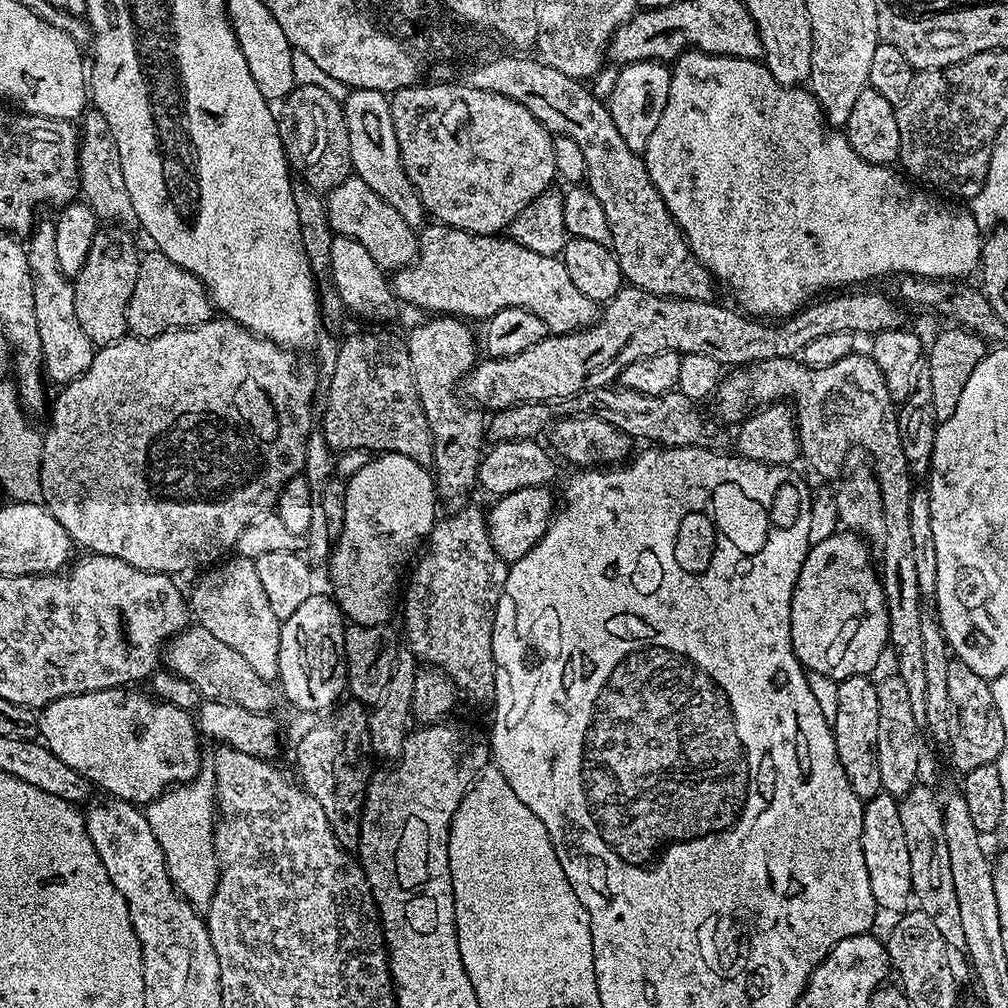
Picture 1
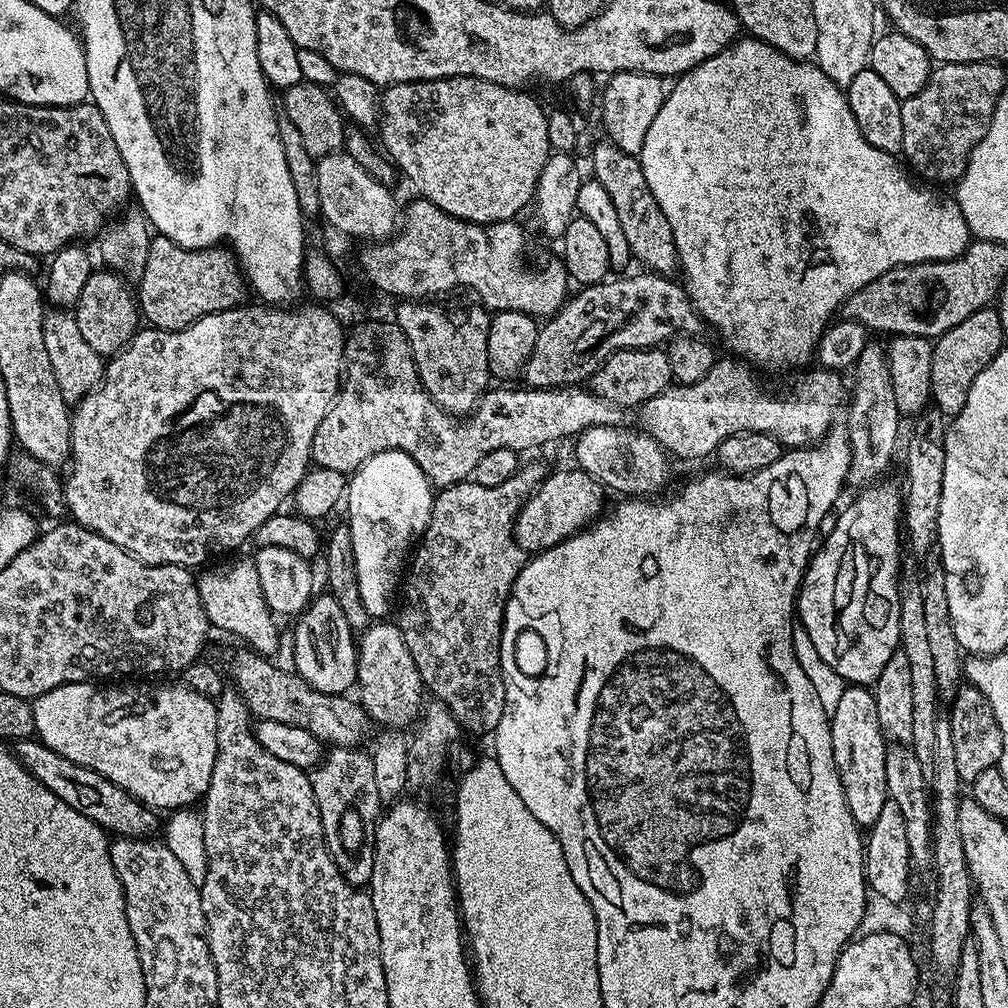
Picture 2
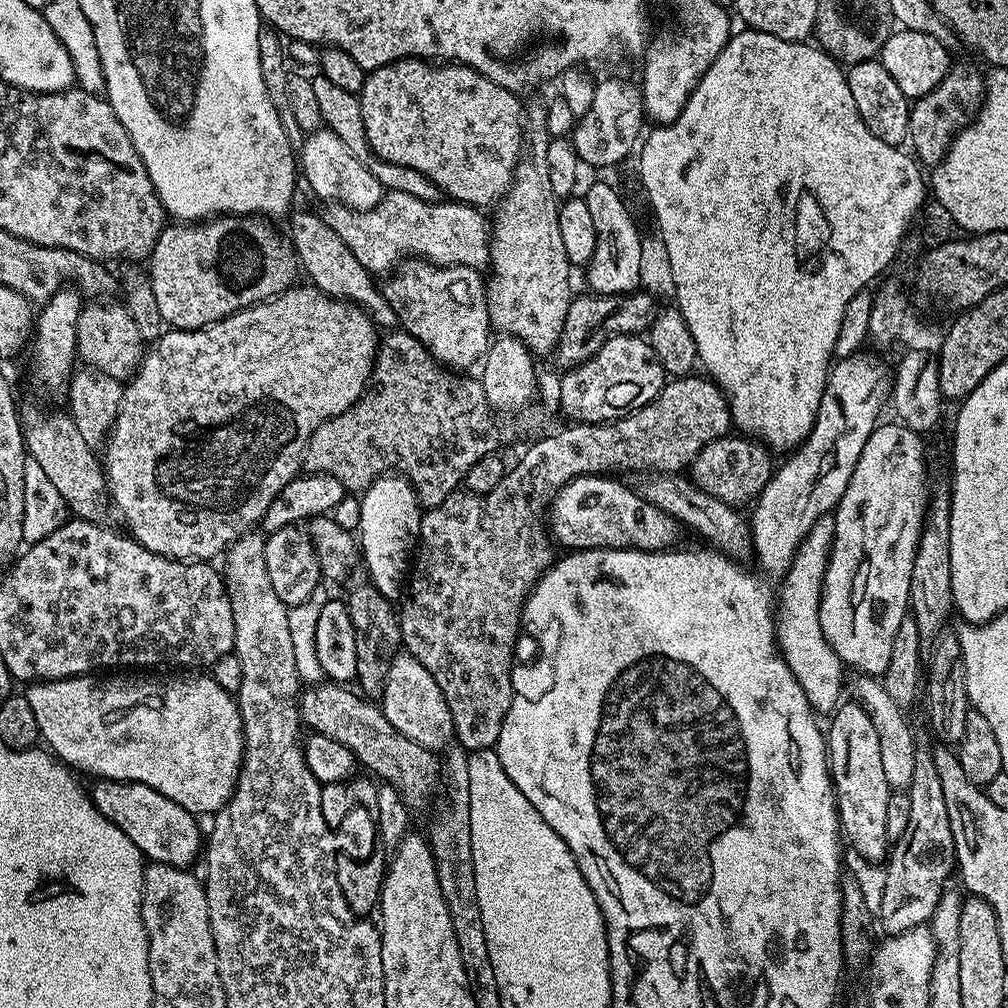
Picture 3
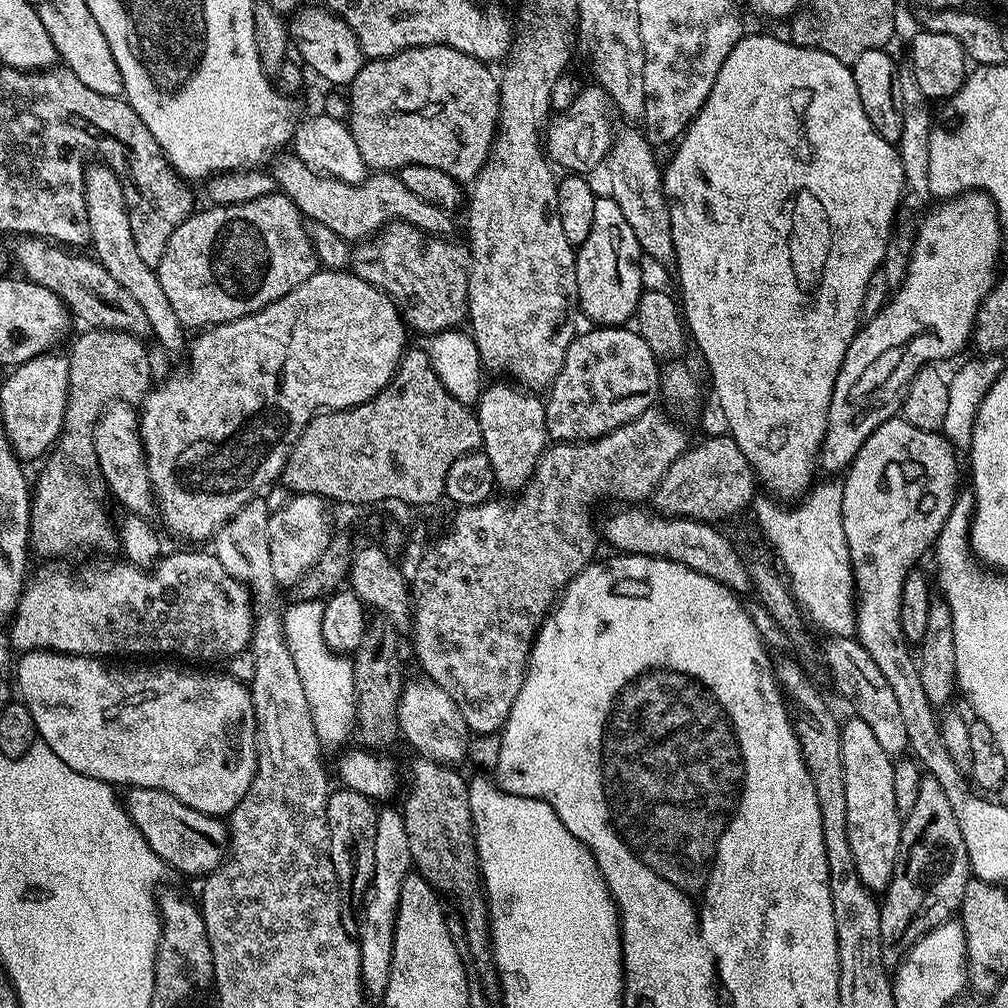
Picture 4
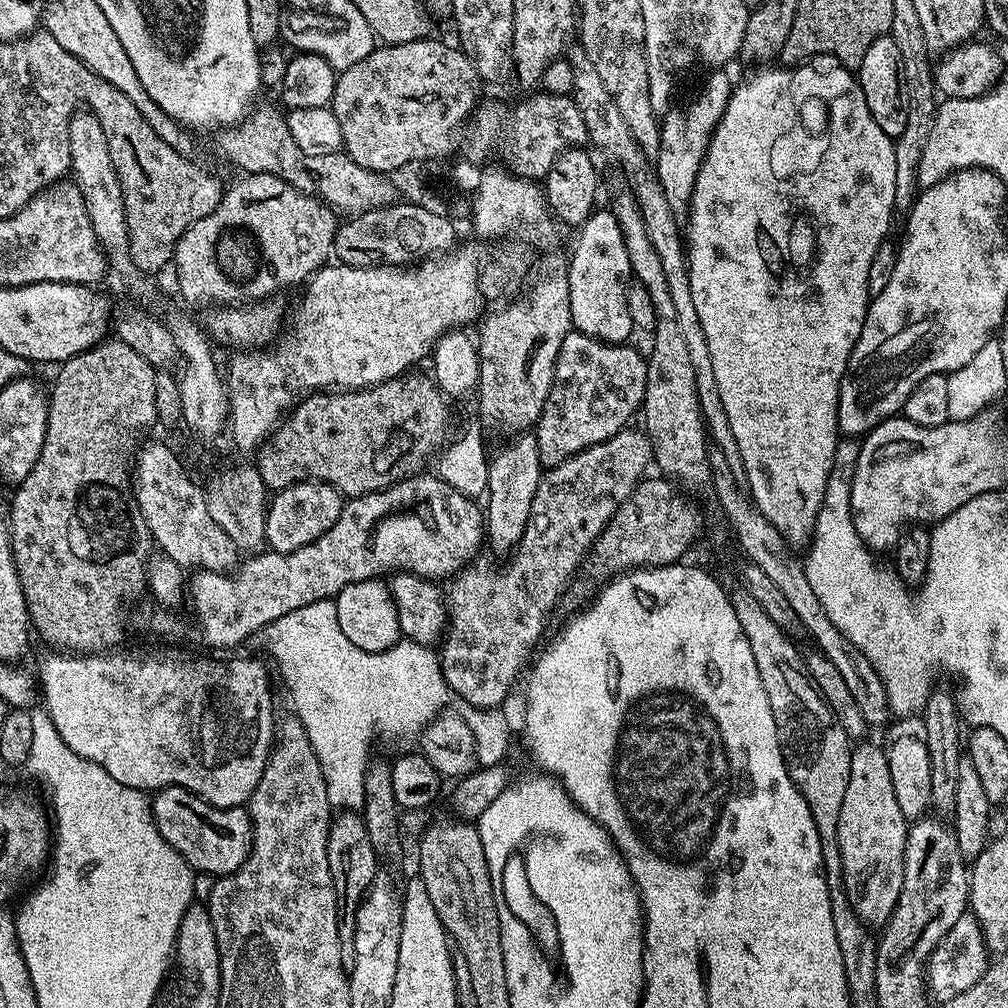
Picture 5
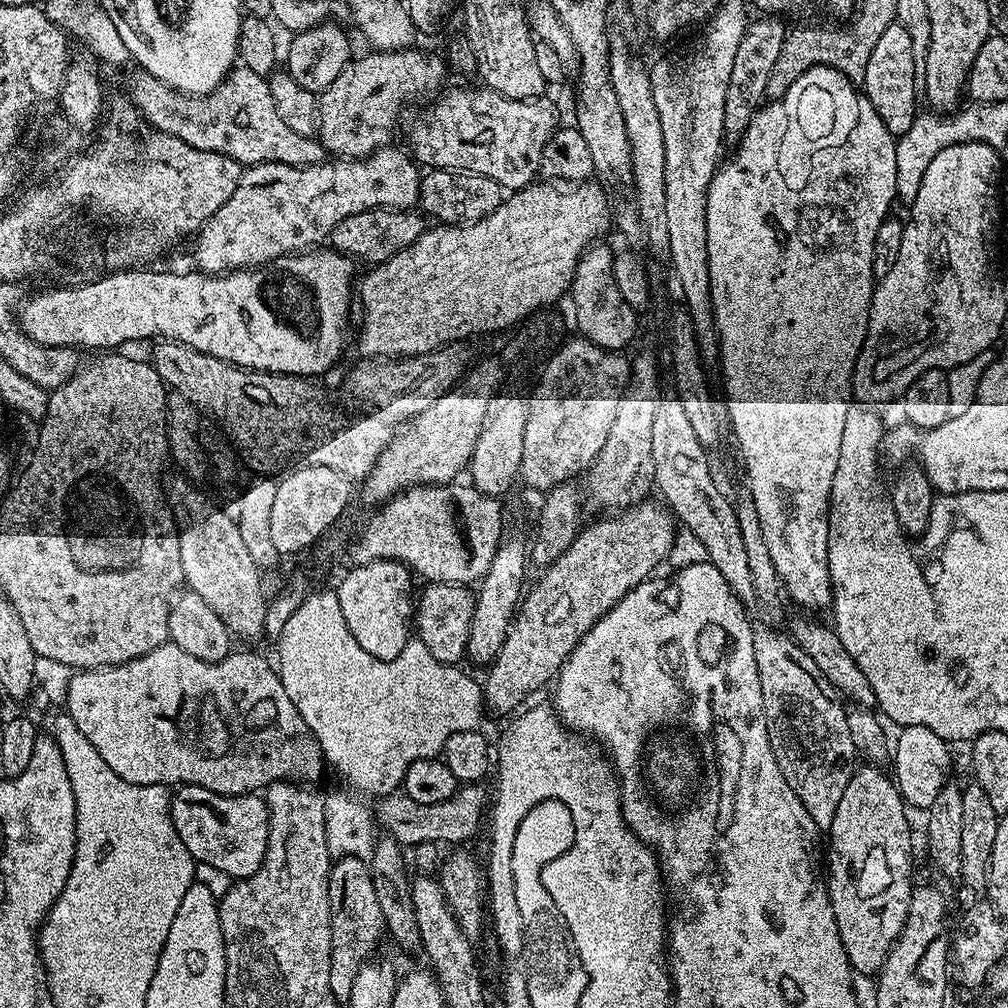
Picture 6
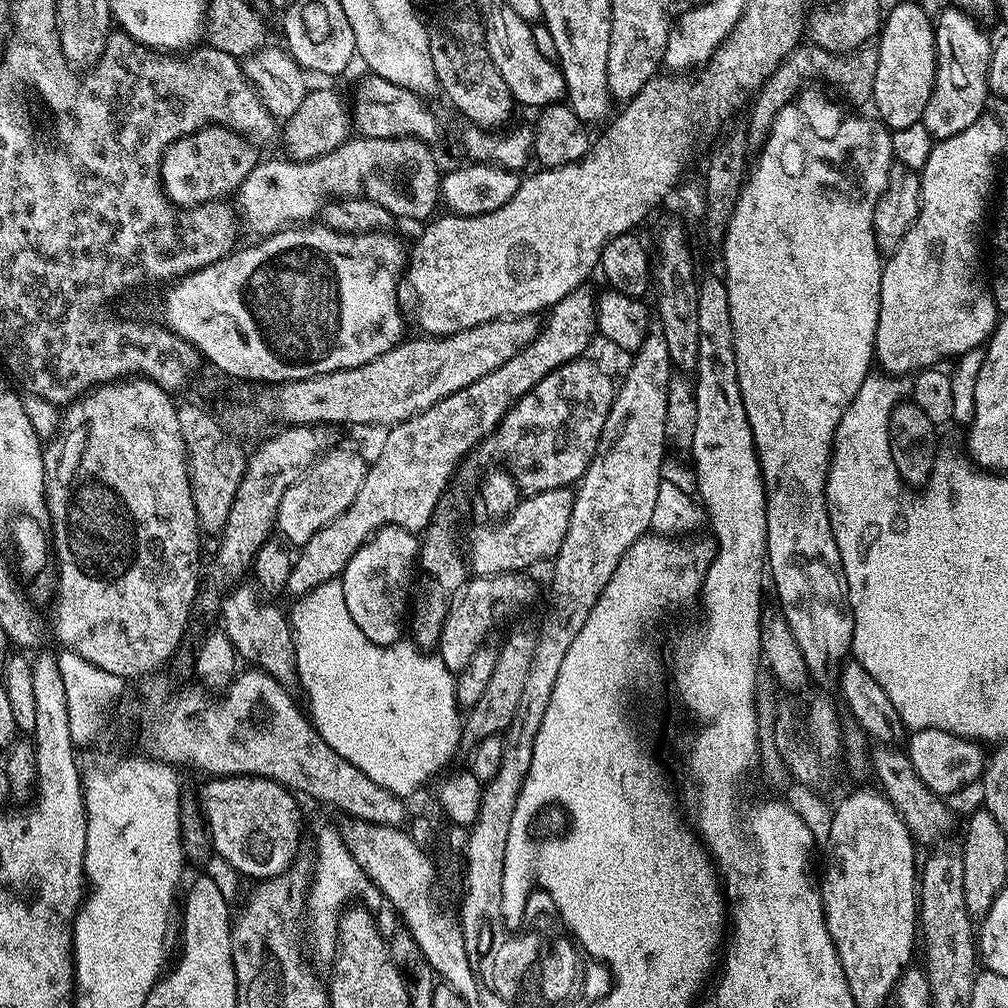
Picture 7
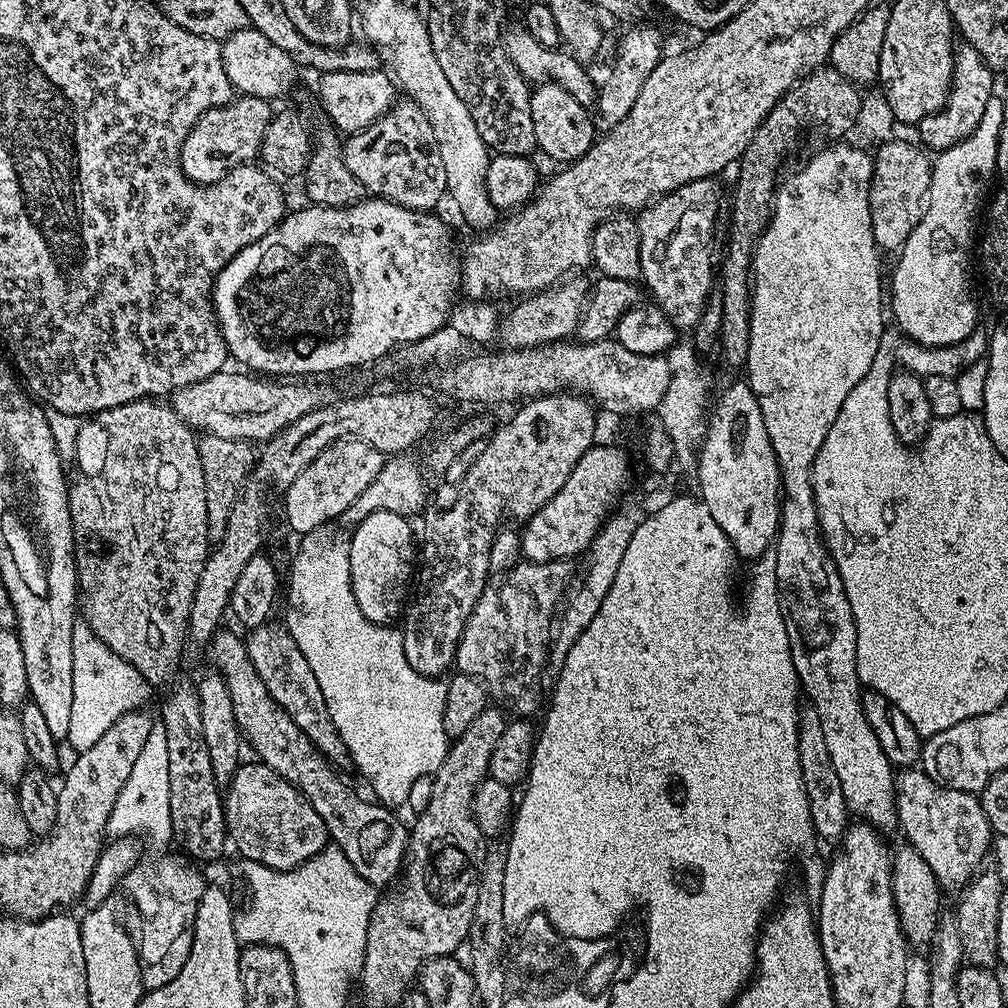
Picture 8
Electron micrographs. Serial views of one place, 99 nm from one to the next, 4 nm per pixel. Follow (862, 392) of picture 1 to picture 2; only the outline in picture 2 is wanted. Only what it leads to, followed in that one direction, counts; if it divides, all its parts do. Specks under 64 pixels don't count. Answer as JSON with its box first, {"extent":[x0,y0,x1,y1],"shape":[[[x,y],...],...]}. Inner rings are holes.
{"extent":[639,358,845,460],"shape":[[[739,358],[727,359],[717,359],[702,382],[673,383],[639,405],[643,431],[653,436],[669,457],[677,456],[680,460],[711,457],[723,440],[739,432],[766,432],[788,450],[816,446],[823,441],[844,400],[845,377],[841,373],[813,367],[813,372],[805,371],[797,382],[796,396],[779,396],[764,389],[753,365]]]}

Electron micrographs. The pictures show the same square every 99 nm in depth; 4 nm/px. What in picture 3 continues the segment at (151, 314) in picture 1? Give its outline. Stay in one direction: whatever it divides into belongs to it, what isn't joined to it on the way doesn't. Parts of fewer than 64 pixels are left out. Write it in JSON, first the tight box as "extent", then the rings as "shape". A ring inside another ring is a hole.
{"extent":[146,215,298,330],"shape":[[[255,215],[250,216],[218,216],[209,218],[203,222],[193,223],[191,226],[180,226],[180,229],[165,227],[157,244],[152,250],[152,255],[146,264],[149,281],[152,283],[154,292],[154,302],[157,303],[158,313],[160,313],[163,323],[171,326],[176,330],[187,330],[190,328],[205,328],[208,324],[212,324],[215,320],[226,318],[230,314],[239,312],[242,308],[249,308],[251,304],[261,304],[263,300],[268,300],[278,293],[284,292],[287,288],[293,287],[292,280],[298,274],[298,261],[293,253],[293,249],[287,243],[280,244],[280,240],[267,228],[263,219],[257,218]]]}

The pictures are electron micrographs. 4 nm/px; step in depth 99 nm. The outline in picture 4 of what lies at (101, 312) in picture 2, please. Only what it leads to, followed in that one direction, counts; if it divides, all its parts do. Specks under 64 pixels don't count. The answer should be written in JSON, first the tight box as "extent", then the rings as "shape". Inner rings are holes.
{"extent":[30,330,154,558],"shape":[[[84,330],[84,333],[72,344],[72,352],[67,353],[70,366],[70,386],[68,387],[68,405],[64,428],[60,431],[58,447],[43,461],[44,469],[40,477],[34,480],[31,489],[32,508],[30,510],[30,548],[33,553],[44,558],[64,558],[67,552],[80,552],[83,548],[97,548],[100,552],[116,552],[118,548],[118,532],[114,527],[114,520],[108,517],[104,504],[100,501],[100,492],[96,489],[97,477],[95,473],[96,451],[94,450],[94,430],[109,404],[123,402],[135,405],[143,401],[146,393],[153,387],[154,381],[147,362],[145,341],[139,336],[131,336],[125,332],[102,332],[99,330]]]}

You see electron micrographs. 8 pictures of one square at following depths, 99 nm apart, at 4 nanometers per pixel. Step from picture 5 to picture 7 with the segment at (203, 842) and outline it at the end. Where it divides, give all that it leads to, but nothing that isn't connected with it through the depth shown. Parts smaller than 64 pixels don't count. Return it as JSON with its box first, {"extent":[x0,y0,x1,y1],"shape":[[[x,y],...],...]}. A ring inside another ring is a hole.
{"extent":[198,776,304,881],"shape":[[[222,776],[208,778],[198,791],[200,811],[208,823],[208,833],[212,839],[212,851],[221,856],[230,867],[244,876],[253,876],[253,881],[268,880],[288,871],[297,859],[300,848],[300,831],[304,824],[300,821],[300,804],[289,789],[283,788],[276,780],[261,776]]]}

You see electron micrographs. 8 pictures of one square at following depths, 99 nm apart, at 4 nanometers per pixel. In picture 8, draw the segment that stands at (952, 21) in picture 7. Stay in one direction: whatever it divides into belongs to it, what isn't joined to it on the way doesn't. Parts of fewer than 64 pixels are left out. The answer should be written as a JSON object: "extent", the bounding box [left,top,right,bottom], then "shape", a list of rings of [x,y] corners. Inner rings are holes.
{"extent":[920,43,994,154],"shape":[[[961,43],[952,71],[952,88],[948,92],[944,107],[920,120],[920,144],[925,149],[933,148],[933,153],[936,154],[945,152],[950,150],[950,146],[958,146],[958,142],[970,138],[970,134],[978,130],[978,122],[982,122],[982,114],[986,114],[986,102],[990,102],[994,95],[992,76],[993,69],[989,68],[982,54],[978,54],[974,46]]]}

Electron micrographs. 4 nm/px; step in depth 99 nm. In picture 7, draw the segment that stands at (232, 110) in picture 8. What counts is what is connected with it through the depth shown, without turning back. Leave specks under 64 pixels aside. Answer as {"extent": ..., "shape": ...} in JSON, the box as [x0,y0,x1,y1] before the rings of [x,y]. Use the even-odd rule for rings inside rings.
{"extent":[160,124,262,209],"shape":[[[220,124],[199,128],[192,136],[175,140],[164,151],[160,167],[160,180],[164,184],[165,194],[176,207],[186,209],[231,197],[240,191],[250,170],[261,163],[262,156],[256,153],[256,147],[247,136],[232,128],[223,128]]]}

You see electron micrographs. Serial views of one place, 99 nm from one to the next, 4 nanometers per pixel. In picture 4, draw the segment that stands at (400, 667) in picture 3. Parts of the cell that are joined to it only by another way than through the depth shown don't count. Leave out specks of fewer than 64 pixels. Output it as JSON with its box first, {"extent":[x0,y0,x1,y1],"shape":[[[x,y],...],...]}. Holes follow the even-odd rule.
{"extent":[397,681,470,766],"shape":[[[407,681],[397,704],[400,733],[423,759],[449,766],[459,765],[466,756],[466,738],[470,733],[458,704],[432,681]]]}

